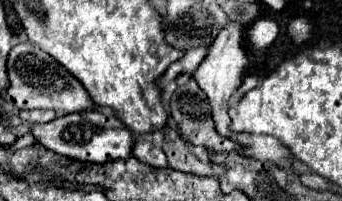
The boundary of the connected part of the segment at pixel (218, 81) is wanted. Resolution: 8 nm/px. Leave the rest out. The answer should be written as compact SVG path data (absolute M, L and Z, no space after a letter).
M231 20L229 26L219 32L219 36L215 38L213 46L209 48L205 60L193 72L195 82L199 84L199 88L209 98L209 104L213 108L213 120L215 120L217 132L221 132L223 136L229 136L229 122L231 122L229 114L227 114L227 102L229 102L231 94L241 86L245 70L249 68L249 54L247 54L247 48L243 46L243 42L245 42L245 28L241 24L237 24L235 20Z

